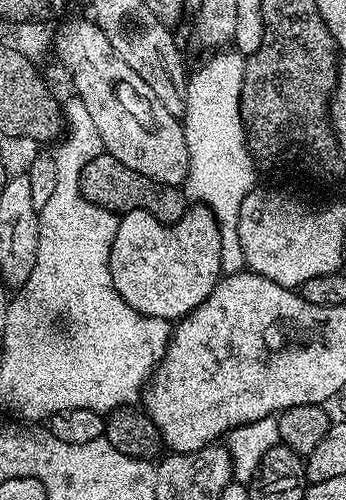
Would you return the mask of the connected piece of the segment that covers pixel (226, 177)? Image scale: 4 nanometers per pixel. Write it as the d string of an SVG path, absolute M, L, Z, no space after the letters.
M216 53L197 69L188 81L186 132L189 171L186 195L208 208L216 217L221 233L221 269L224 275L245 270L242 245L239 244L238 217L243 198L257 186L257 164L248 151L244 122L240 116L240 94L245 56Z

